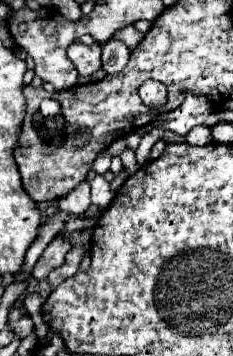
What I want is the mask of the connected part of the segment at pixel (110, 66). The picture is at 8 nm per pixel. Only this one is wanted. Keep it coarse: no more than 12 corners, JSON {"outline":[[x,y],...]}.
{"outline":[[120,40],[102,46],[102,70],[118,74],[130,58]]}

